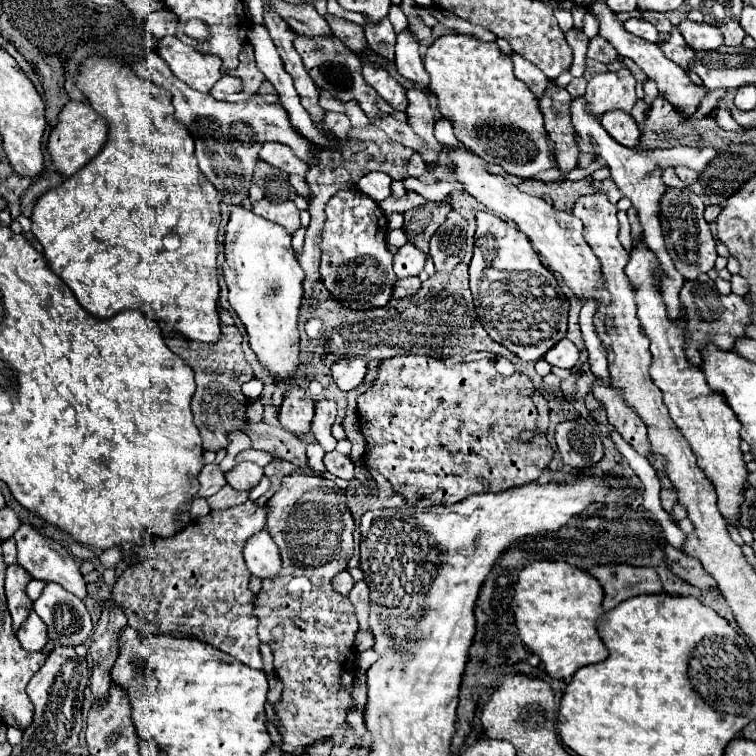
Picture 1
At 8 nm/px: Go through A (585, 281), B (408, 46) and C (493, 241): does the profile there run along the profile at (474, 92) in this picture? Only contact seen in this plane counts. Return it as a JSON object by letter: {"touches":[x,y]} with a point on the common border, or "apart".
{"A":{"touches":[481,158]},"B":{"touches":[428,74]},"C":"apart"}

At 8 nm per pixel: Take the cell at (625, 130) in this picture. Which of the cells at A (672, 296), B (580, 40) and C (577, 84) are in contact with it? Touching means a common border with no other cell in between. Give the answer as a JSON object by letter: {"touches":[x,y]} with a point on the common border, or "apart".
{"A":{"touches":[613,137]},"B":"apart","C":"apart"}

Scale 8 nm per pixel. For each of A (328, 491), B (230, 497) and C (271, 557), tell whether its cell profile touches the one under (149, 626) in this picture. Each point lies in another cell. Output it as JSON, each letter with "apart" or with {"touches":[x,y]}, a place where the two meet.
{"A":{"touches":[257,620]},"B":{"touches":[229,507]},"C":{"touches":[243,548]}}

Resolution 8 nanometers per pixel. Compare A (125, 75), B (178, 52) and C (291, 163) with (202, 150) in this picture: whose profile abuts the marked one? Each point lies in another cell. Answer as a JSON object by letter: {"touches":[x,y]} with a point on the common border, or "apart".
{"A":{"touches":[179,121]},"B":{"touches":[178,77]},"C":{"touches":[286,146]}}

